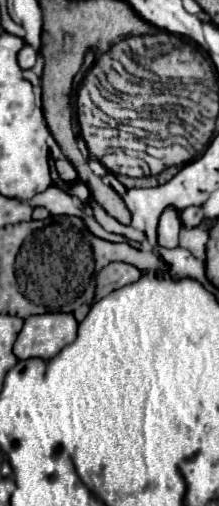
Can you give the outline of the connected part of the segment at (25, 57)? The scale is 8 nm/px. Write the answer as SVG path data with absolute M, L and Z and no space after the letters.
M25 44L25 46L19 50L17 60L19 60L19 66L21 66L23 70L33 68L33 64L35 64L35 60L37 60L37 52L35 52L29 44Z

